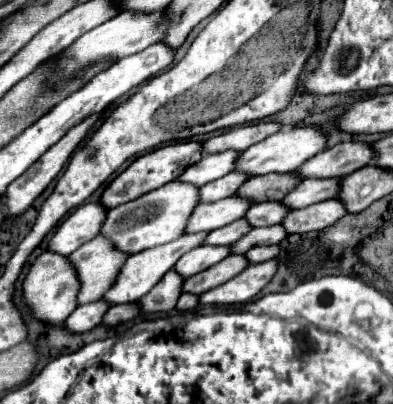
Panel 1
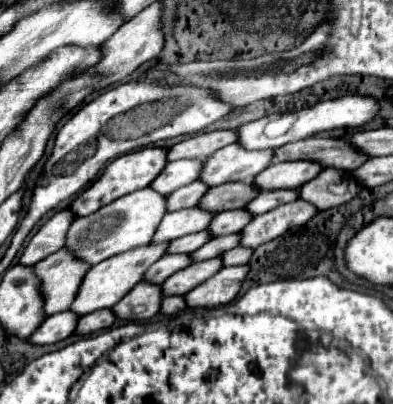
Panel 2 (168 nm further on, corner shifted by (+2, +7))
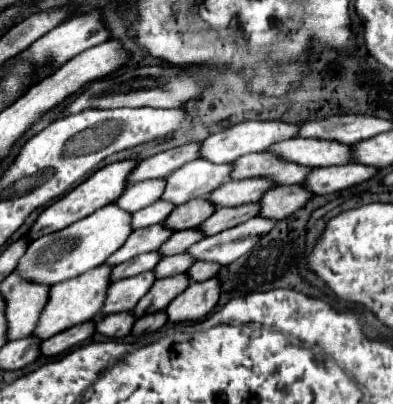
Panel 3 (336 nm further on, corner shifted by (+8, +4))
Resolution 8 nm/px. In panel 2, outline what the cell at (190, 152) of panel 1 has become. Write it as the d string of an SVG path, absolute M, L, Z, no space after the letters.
M146 147L146 149L138 149L138 151L132 151L132 153L126 153L118 159L114 159L106 169L104 173L88 187L84 189L72 203L70 203L70 211L74 213L74 217L84 217L84 215L90 215L94 211L98 211L100 207L112 203L114 199L122 197L122 195L128 195L128 193L134 193L138 189L144 189L148 187L162 171L162 167L166 165L166 149L158 149L158 147Z

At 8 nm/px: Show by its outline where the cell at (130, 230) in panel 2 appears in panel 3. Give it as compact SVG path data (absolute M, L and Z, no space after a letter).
M108 204L64 230L58 230L34 240L28 252L24 254L24 260L20 260L20 266L16 266L16 270L32 282L40 282L40 284L44 282L50 286L64 282L68 278L88 272L94 266L104 264L118 248L124 246L132 230L134 230L132 214L122 210L118 204Z

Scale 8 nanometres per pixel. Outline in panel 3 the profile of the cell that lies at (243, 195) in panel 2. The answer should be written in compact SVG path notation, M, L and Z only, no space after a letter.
M194 198L186 204L180 204L172 210L172 214L168 216L168 220L164 222L164 226L172 228L172 230L186 230L186 228L196 228L198 224L202 224L204 220L208 220L212 214L216 212L214 204L210 204L210 200L206 198Z

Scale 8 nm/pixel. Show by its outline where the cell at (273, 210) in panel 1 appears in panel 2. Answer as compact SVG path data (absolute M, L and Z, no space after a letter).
M236 209L236 211L222 211L218 215L212 217L210 225L206 227L206 231L212 237L222 237L222 235L230 235L230 233L238 233L248 221L252 219L252 215L246 209Z

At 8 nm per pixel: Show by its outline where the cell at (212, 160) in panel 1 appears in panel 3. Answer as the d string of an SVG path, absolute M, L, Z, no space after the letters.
M164 178L142 180L142 182L136 182L136 184L130 184L124 190L124 194L116 200L116 204L120 204L120 208L124 208L126 212L138 212L140 208L160 200L164 188L166 188Z

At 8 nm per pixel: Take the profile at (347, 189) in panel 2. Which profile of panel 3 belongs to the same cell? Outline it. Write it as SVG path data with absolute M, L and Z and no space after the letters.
M292 184L292 186L276 186L272 192L266 192L260 200L262 212L260 216L268 218L288 218L296 210L304 208L312 200L312 192L304 188L304 184Z

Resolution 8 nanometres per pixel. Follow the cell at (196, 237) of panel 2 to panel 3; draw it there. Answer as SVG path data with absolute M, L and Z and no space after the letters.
M154 250L154 252L148 252L148 254L140 254L128 262L122 262L120 266L116 266L116 272L114 272L114 280L120 280L120 278L128 278L128 276L136 276L140 272L146 272L146 270L154 270L154 266L162 260L164 256Z

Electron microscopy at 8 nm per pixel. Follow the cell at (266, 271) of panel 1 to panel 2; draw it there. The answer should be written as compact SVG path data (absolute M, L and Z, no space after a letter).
M248 265L222 267L208 281L204 281L194 291L184 295L186 305L190 309L216 309L220 305L228 305L240 291L246 273L248 273Z

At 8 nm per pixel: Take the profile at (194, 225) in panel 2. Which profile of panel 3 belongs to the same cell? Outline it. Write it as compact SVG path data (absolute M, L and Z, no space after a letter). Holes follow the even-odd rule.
M154 224L148 228L138 228L132 232L128 244L124 244L124 248L120 248L120 252L116 252L112 256L112 260L108 260L108 264L122 264L134 256L152 252L156 248L160 248L160 244L168 242L172 238L174 230L166 228L164 224ZM158 238L166 238L166 240L158 240Z

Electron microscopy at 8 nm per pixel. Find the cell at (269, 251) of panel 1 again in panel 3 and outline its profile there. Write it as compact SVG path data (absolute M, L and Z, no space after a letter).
M196 262L188 270L188 276L192 282L202 282L202 280L214 278L220 272L220 268L222 268L222 264L218 264L218 262Z

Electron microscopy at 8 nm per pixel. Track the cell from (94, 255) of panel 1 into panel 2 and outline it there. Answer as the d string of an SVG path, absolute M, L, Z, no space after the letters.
M60 249L58 253L38 261L32 269L40 281L44 317L50 317L54 313L68 311L82 277L90 267L66 253L66 249Z

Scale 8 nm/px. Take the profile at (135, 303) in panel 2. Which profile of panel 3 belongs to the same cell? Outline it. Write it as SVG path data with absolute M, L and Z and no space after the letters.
M118 312L118 314L106 314L96 322L96 330L110 338L124 338L132 332L132 324L136 322L136 316L132 312Z

